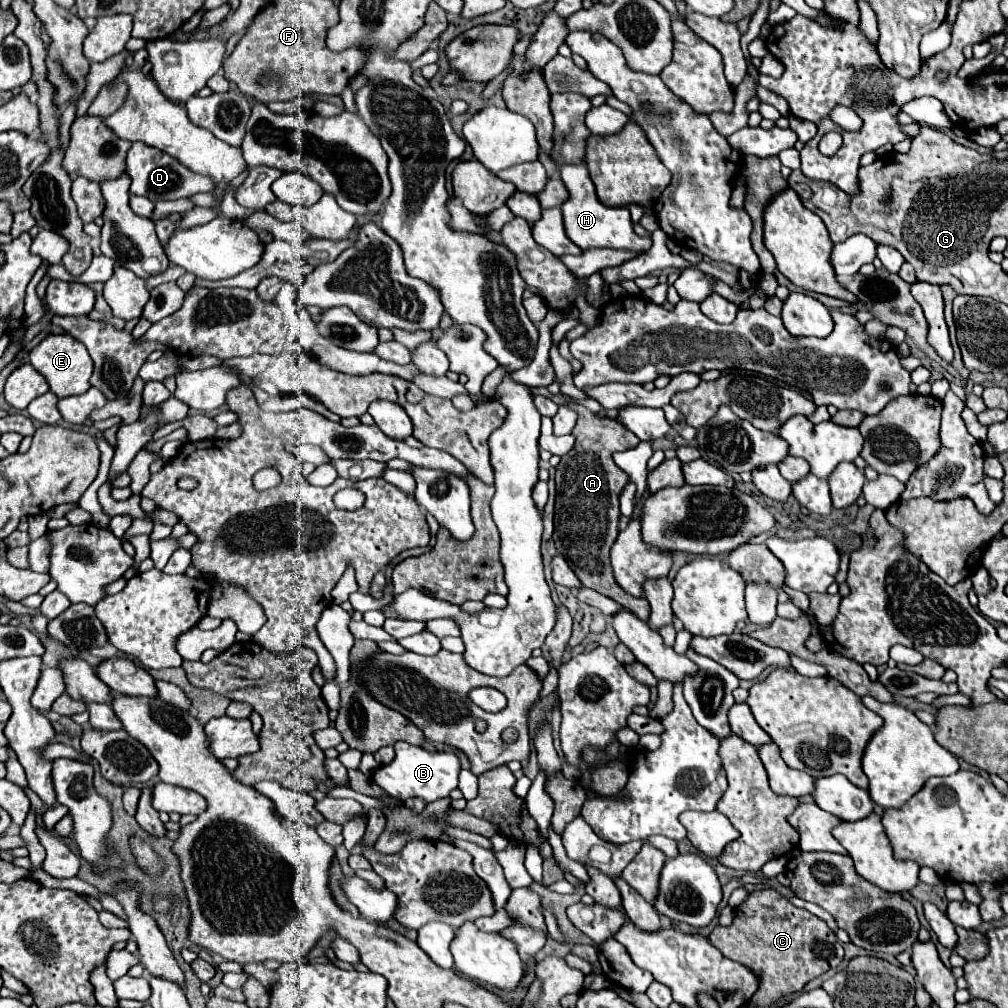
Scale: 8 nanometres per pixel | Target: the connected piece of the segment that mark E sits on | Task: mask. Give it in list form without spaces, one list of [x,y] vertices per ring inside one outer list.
[[[46,335],[28,355],[28,363],[40,371],[50,385],[50,391],[56,397],[68,397],[68,395],[80,395],[90,389],[90,375],[92,375],[92,359],[86,351],[86,347],[70,337],[70,335]]]

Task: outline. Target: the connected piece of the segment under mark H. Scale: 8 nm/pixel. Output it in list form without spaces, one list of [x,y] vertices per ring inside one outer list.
[[[584,163],[580,165],[562,165],[560,177],[568,189],[568,201],[562,205],[564,229],[572,243],[576,243],[582,251],[594,247],[610,247],[610,249],[628,249],[628,251],[648,251],[652,247],[652,239],[642,239],[634,233],[630,213],[626,207],[606,207],[598,201],[594,183],[590,181],[588,169]]]

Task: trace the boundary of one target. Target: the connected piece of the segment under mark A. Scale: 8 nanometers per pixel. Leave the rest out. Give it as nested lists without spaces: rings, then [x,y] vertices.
[[[568,405],[578,413],[578,423],[572,431],[576,445],[566,453],[556,467],[556,515],[554,515],[554,543],[558,553],[568,561],[570,569],[578,575],[584,587],[590,587],[616,603],[630,609],[638,619],[648,621],[650,605],[644,597],[632,597],[616,585],[612,565],[610,565],[610,547],[618,537],[618,519],[620,505],[618,497],[628,485],[630,477],[614,463],[612,455],[616,451],[632,449],[640,439],[624,429],[618,421],[594,415],[582,405]]]

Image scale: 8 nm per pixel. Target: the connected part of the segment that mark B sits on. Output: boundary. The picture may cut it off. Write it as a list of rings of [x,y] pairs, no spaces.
[[[398,741],[394,761],[376,769],[372,779],[390,797],[396,797],[402,801],[406,801],[410,797],[420,797],[430,803],[430,801],[448,797],[450,791],[458,787],[458,773],[460,771],[462,771],[462,765],[460,765],[460,759],[454,751],[426,751],[424,747]]]

